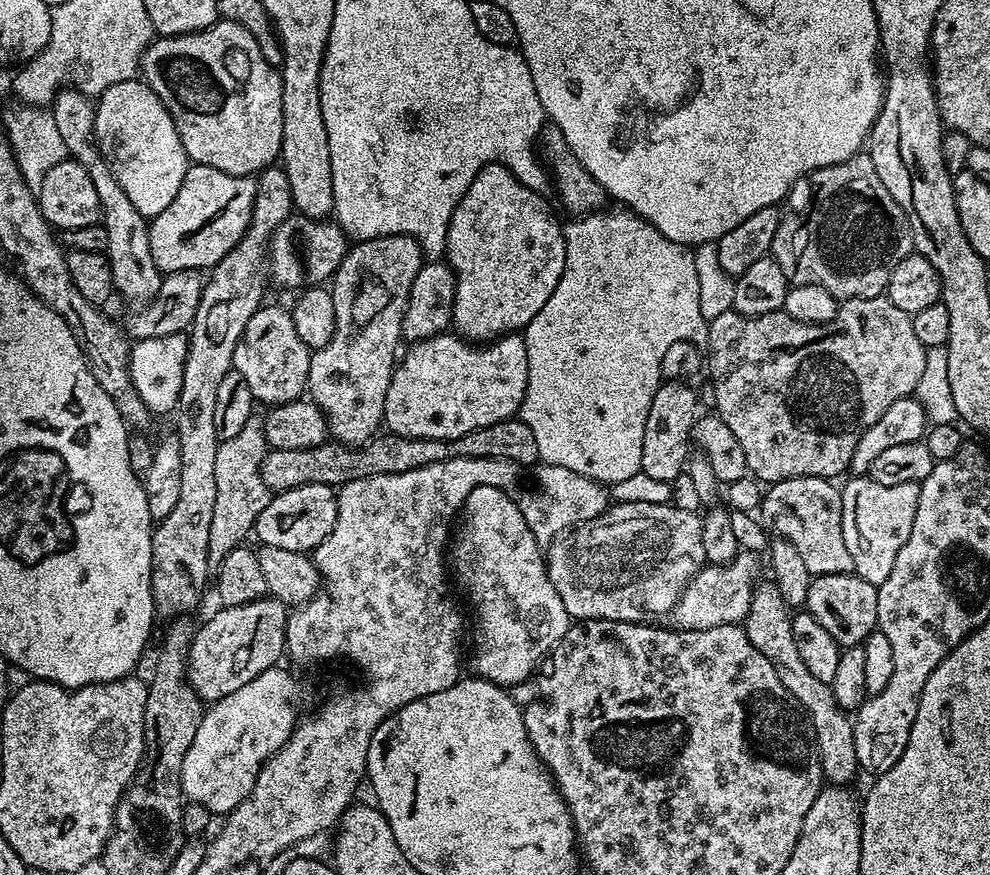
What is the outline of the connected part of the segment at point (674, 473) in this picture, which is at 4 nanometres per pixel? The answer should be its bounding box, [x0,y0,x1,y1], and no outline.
[640,381,700,483]

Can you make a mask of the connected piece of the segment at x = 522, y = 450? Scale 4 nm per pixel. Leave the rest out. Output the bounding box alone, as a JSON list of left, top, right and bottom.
[260,418,540,494]

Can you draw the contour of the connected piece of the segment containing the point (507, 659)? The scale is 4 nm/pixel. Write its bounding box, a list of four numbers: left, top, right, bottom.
[448,487,572,686]

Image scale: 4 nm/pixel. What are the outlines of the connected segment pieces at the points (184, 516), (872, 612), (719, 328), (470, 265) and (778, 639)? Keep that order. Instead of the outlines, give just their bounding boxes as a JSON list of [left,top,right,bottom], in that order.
[[152,166,294,618],[806,574,878,649],[706,295,927,486],[446,164,566,342],[742,582,858,786]]

